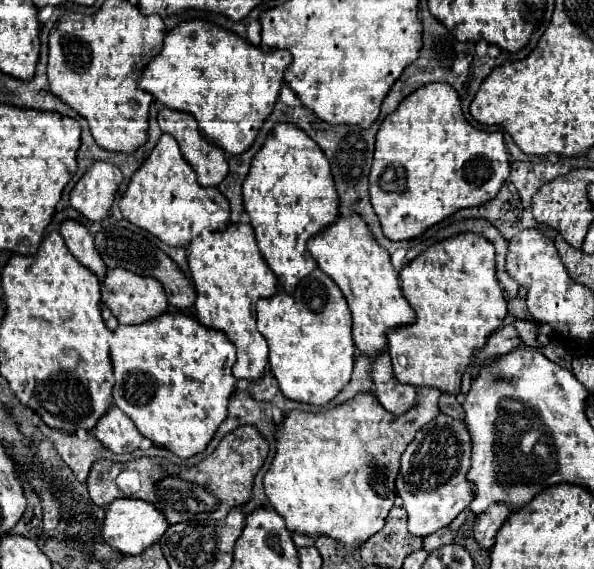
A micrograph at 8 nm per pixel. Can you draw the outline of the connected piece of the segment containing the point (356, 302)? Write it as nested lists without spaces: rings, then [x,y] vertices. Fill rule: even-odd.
[[[360,215],[350,219],[336,219],[320,235],[308,241],[308,251],[316,259],[318,267],[340,287],[348,307],[352,311],[352,335],[358,351],[366,357],[376,357],[388,345],[388,331],[402,325],[414,323],[414,311],[406,297],[402,295],[398,273],[390,263],[390,253],[384,251],[376,239],[372,239],[368,225]]]

